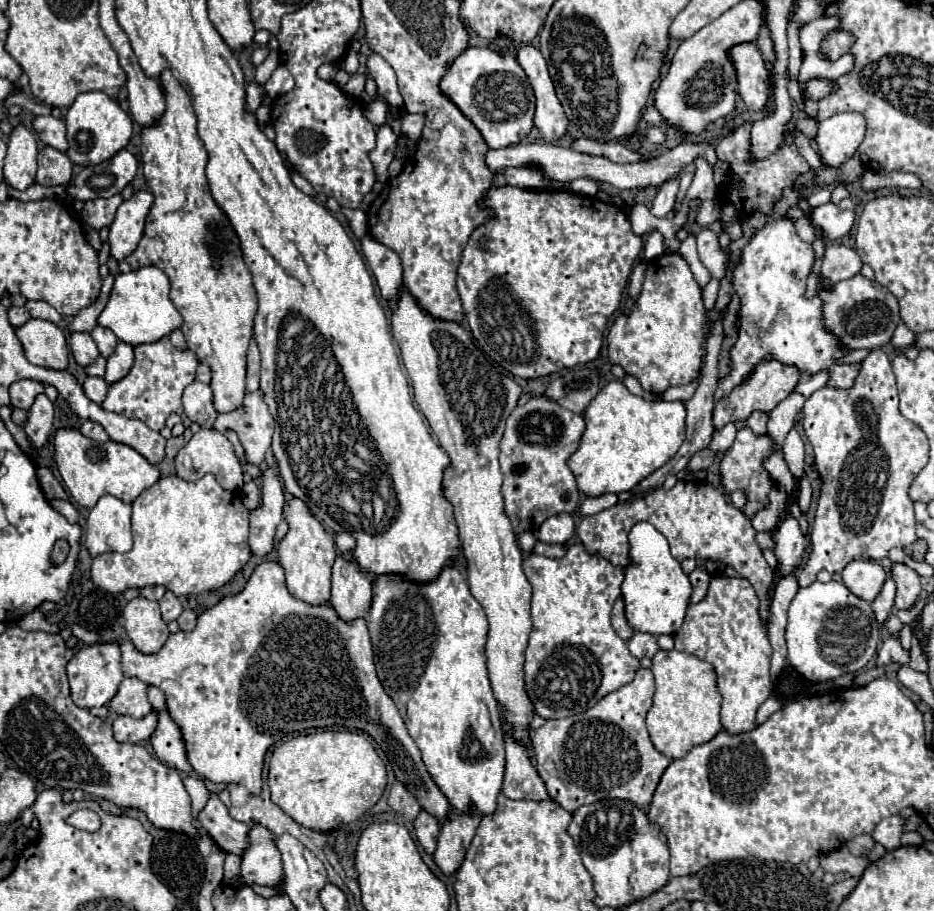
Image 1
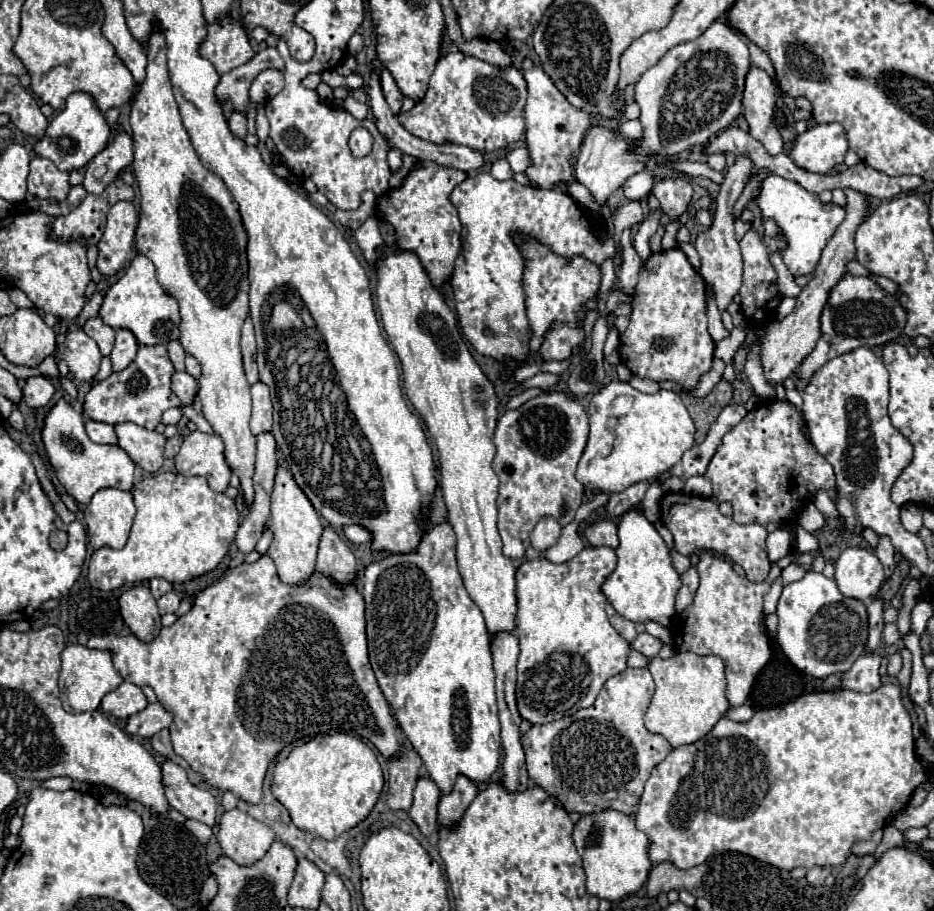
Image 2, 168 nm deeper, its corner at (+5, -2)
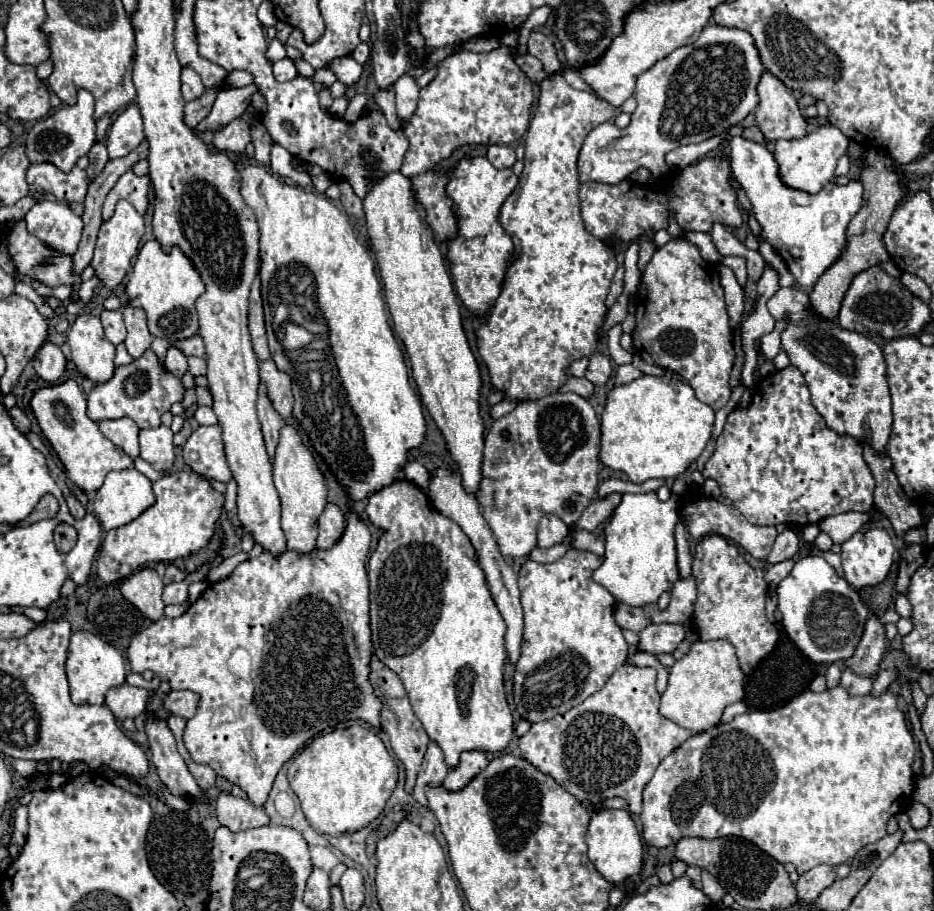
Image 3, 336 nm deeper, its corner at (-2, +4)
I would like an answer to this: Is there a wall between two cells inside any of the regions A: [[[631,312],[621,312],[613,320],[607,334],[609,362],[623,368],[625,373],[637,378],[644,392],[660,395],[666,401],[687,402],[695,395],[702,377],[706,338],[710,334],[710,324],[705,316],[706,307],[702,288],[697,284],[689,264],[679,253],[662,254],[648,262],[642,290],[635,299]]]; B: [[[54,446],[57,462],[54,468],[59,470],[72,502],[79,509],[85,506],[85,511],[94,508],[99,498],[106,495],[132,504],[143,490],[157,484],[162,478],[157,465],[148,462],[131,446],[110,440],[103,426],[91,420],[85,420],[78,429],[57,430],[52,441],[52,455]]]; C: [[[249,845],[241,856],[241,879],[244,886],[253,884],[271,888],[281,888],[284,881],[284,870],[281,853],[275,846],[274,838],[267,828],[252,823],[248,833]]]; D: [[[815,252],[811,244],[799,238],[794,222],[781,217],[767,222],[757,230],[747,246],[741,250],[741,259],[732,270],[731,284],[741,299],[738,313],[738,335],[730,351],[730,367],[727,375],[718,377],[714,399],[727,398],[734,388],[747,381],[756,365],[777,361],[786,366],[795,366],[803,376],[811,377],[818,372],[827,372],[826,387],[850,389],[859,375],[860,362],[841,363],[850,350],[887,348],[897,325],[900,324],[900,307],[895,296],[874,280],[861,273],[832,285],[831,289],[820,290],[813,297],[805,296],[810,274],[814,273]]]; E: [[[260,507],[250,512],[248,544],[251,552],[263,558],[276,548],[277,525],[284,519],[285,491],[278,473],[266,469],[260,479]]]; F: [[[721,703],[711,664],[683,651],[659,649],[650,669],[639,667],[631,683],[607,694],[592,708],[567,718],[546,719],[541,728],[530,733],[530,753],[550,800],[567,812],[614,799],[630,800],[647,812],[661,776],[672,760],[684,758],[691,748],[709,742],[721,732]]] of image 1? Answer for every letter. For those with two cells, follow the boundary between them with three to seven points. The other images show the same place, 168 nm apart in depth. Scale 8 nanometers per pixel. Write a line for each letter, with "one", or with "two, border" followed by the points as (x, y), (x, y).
A: two, border (700, 373), (689, 383), (675, 385), (659, 394)
B: two, border (78, 428), (85, 436), (97, 441), (109, 439)
C: one
D: two, border (817, 294), (822, 300), (823, 325), (850, 349)
E: one
F: two, border (650, 668), (654, 694), (644, 722), (652, 745), (672, 759)

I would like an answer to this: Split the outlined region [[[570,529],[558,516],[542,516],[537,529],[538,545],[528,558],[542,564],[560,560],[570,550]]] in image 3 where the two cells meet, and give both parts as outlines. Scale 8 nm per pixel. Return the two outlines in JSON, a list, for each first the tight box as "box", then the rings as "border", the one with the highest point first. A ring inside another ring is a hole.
[{"box":[537,514,571,548],"border":[[[553,514],[542,516],[537,529],[539,547],[550,548],[561,544],[569,537],[570,529],[571,527],[558,516]]]},{"box":[528,537,570,564],"border":[[[567,537],[561,544],[551,546],[550,548],[541,548],[537,545],[531,550],[528,558],[542,564],[553,563],[560,560],[567,550],[570,550],[570,537]]]}]

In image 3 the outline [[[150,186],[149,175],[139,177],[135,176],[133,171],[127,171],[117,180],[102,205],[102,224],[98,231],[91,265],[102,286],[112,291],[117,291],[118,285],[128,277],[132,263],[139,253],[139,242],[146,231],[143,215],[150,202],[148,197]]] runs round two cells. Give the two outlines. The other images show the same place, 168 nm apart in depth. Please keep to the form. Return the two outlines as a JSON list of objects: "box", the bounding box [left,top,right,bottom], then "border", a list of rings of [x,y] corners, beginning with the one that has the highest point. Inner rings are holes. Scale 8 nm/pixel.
[{"box":[102,171,150,223],"border":[[[133,171],[125,172],[105,197],[102,205],[102,223],[113,217],[116,204],[120,199],[128,200],[139,214],[144,215],[150,202],[148,197],[150,186],[149,175],[139,177],[135,176]]]},{"box":[91,199,146,291],"border":[[[120,199],[116,204],[113,217],[101,224],[91,265],[103,287],[117,291],[118,285],[128,277],[132,263],[139,253],[139,242],[146,231],[143,217],[128,200]]]}]

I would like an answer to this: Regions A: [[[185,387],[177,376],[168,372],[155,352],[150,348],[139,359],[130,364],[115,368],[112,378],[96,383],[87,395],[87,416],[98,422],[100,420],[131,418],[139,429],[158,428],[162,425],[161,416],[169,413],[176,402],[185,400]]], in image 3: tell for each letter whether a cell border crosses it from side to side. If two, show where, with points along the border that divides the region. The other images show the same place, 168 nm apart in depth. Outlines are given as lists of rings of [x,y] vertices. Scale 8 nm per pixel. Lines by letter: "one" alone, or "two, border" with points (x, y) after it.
A: one

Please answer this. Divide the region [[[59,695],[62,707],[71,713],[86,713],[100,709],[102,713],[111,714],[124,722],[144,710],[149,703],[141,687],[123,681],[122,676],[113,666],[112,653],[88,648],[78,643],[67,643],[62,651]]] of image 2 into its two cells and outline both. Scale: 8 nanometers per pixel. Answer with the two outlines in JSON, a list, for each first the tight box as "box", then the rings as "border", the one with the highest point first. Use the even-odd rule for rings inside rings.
[{"box":[59,644,123,713],"border":[[[68,644],[61,654],[61,669],[59,673],[59,695],[62,707],[71,713],[86,713],[99,709],[102,698],[116,690],[123,682],[120,673],[112,663],[112,653],[83,646]]]},{"box":[99,681,149,722],"border":[[[123,681],[116,690],[108,692],[102,698],[99,709],[102,713],[106,712],[116,719],[127,722],[128,718],[144,710],[148,703],[149,701],[143,694],[141,687]]]}]

